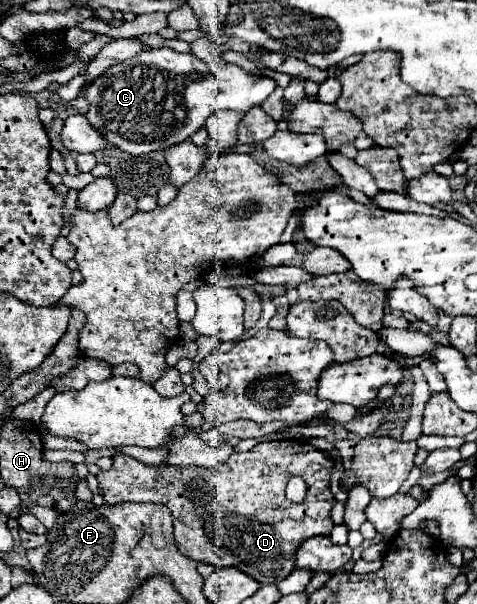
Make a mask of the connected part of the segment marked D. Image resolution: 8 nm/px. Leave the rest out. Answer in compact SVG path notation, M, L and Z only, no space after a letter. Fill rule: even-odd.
M302 439L264 441L246 453L236 453L236 491L234 485L230 485L230 491L226 491L222 499L214 497L214 479L208 469L176 467L168 463L148 467L128 455L116 455L112 469L100 471L96 479L110 507L128 501L166 505L174 519L174 541L182 555L194 561L206 561L216 569L234 565L258 583L276 585L292 573L296 545L304 537L330 535L332 531L332 463L334 461L328 459L324 451ZM292 475L304 475L308 485L302 503L292 503L284 495ZM238 483L242 483L242 487L238 487ZM246 483L254 485L246 487Z

